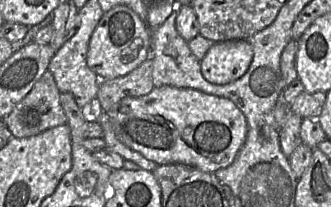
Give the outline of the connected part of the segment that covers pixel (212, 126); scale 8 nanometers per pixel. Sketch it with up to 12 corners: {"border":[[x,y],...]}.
{"border":[[154,87],[106,113],[158,165],[215,172],[247,136],[231,100]]}

